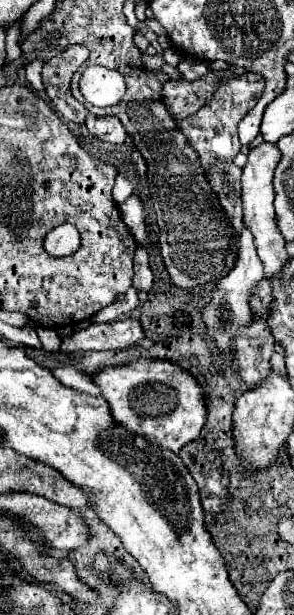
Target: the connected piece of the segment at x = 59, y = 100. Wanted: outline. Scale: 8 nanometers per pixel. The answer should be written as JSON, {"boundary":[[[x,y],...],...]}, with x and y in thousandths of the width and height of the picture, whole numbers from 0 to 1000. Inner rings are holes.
{"boundary":[[[235,73],[146,106],[146,138],[187,177],[248,200],[282,200],[296,177],[241,154],[241,125],[296,99],[303,80],[282,73]]]}

